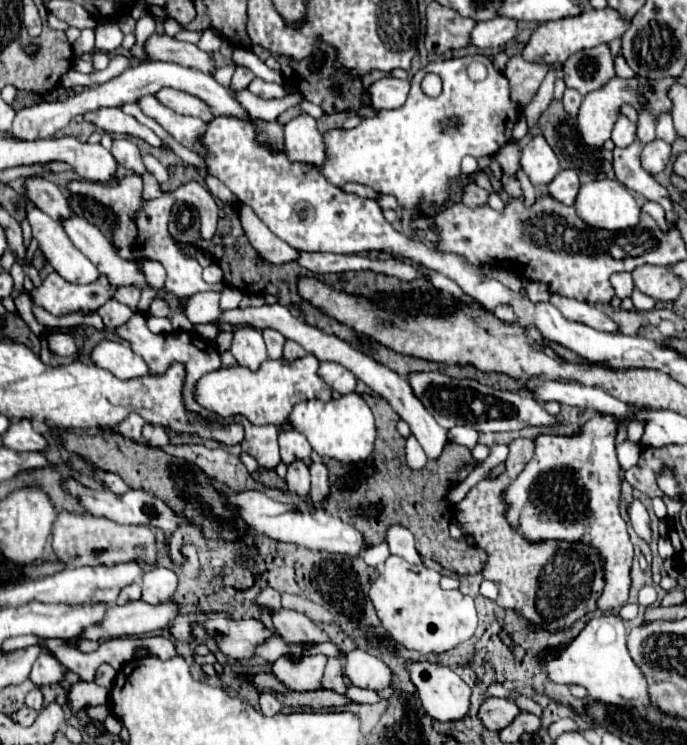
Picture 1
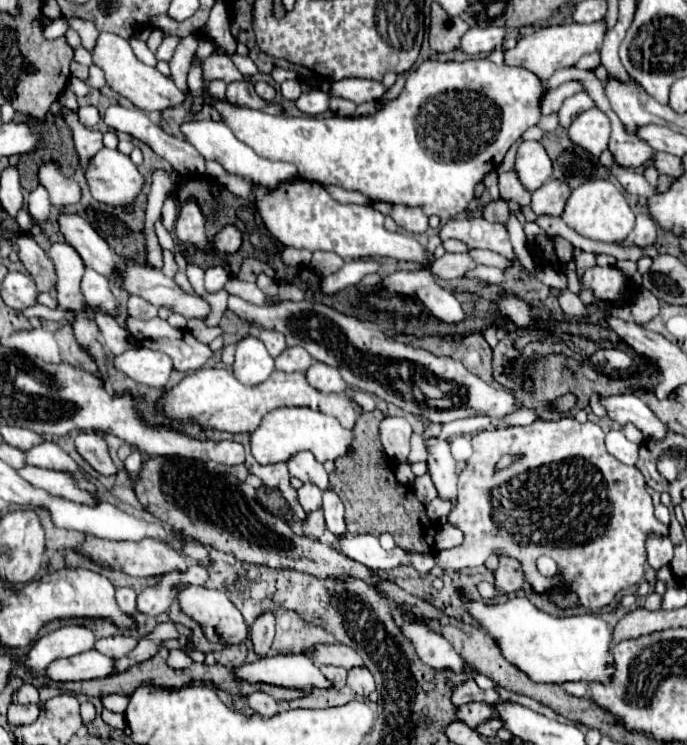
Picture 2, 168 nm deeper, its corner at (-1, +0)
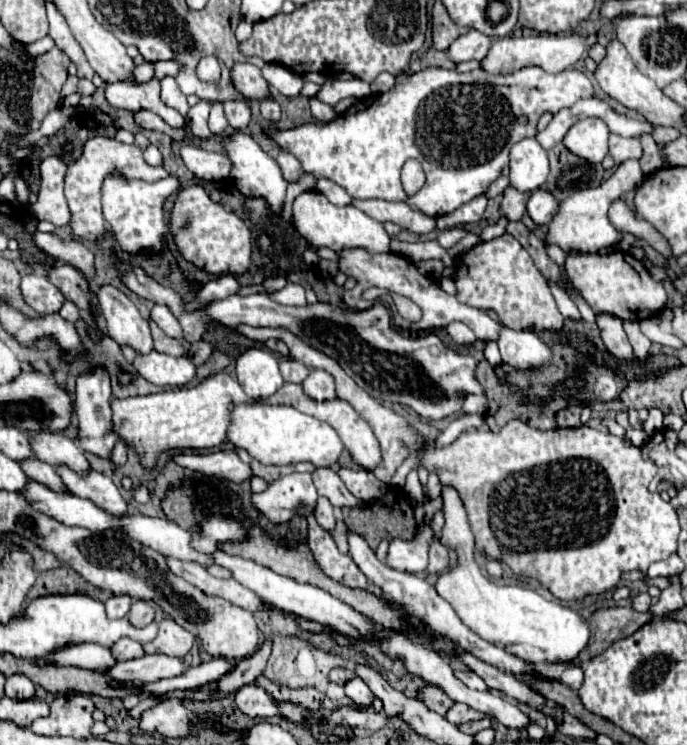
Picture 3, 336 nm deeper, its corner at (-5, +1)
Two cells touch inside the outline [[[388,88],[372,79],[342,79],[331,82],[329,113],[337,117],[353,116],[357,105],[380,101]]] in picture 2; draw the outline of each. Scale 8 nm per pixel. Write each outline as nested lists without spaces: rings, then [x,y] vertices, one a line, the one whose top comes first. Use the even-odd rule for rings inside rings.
[[[352,78],[331,82],[329,96],[350,100],[357,106],[362,103],[380,101],[386,91],[388,88],[382,81]]]
[[[329,96],[329,113],[335,114],[337,117],[353,116],[356,107],[355,103],[350,100]]]

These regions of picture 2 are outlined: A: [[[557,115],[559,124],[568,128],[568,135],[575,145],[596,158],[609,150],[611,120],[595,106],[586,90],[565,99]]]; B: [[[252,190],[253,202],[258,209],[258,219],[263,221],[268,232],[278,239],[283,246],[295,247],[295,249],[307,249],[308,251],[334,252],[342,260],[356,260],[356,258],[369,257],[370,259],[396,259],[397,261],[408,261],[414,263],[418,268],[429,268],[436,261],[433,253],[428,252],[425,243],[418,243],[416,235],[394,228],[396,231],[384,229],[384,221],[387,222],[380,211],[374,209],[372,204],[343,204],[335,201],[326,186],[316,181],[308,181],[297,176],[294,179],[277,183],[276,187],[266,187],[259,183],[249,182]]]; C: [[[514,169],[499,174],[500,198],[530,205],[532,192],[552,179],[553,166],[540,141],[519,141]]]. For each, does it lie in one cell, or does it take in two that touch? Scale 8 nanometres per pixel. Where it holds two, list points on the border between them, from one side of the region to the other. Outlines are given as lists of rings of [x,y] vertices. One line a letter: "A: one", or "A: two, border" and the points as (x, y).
A: two, border (594, 106), (592, 105), (582, 110), (573, 119), (569, 128)
B: one
C: two, border (515, 169), (519, 180), (531, 192)

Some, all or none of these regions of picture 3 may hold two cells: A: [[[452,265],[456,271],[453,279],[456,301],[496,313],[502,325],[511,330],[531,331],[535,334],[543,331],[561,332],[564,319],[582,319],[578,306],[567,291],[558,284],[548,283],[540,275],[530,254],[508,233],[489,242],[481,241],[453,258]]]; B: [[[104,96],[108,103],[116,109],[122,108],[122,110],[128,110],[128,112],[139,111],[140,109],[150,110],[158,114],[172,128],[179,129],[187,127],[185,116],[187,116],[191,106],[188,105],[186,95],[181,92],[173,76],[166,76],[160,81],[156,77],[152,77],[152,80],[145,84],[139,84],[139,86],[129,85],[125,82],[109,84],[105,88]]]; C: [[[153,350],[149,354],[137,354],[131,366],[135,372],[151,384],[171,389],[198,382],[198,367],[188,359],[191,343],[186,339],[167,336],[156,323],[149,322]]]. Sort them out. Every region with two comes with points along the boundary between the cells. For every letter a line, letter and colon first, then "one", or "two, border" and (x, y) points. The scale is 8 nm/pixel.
A: two, border (549, 283), (548, 287), (551, 295), (554, 298), (559, 313), (564, 318)
B: two, border (159, 81), (161, 100), (184, 116)
C: two, border (153, 350), (155, 349), (169, 355), (183, 355), (186, 357)

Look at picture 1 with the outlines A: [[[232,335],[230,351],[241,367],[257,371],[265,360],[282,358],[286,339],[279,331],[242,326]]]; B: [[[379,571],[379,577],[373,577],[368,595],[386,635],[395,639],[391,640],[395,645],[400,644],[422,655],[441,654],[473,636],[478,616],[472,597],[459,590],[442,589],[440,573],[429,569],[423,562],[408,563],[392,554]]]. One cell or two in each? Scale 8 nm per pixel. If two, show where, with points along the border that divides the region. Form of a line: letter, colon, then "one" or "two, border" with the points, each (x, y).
A: two, border (262, 330), (261, 336), (268, 358)
B: one

